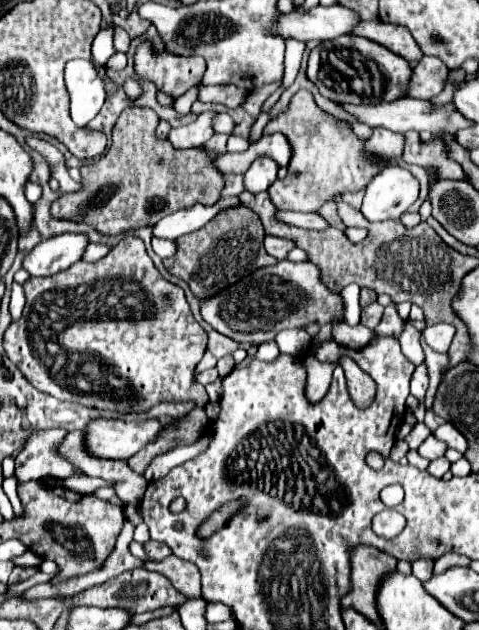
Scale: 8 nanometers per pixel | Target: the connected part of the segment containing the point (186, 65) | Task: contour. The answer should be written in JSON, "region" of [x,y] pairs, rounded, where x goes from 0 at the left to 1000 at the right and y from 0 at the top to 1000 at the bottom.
{"region":[[[299,67],[282,86],[282,114],[299,124],[311,124],[328,143],[357,152],[361,159],[386,149],[403,130],[424,121],[424,111],[424,92],[365,92],[349,83],[328,89],[311,67]]]}

